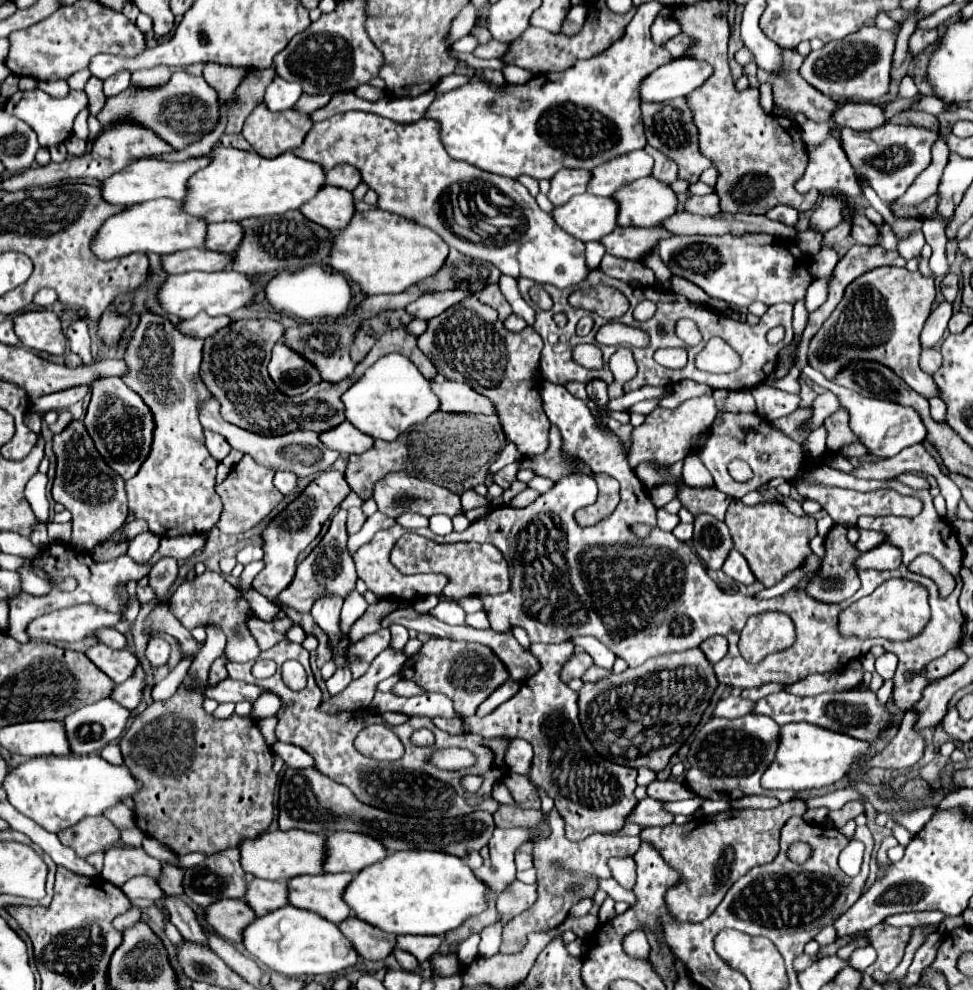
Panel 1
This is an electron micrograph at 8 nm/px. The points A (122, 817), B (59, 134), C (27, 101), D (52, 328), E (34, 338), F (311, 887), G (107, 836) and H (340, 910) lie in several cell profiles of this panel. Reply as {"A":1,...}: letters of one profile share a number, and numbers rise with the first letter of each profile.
{"A":1,"B":2,"C":2,"D":3,"E":3,"F":4,"G":5,"H":4}

